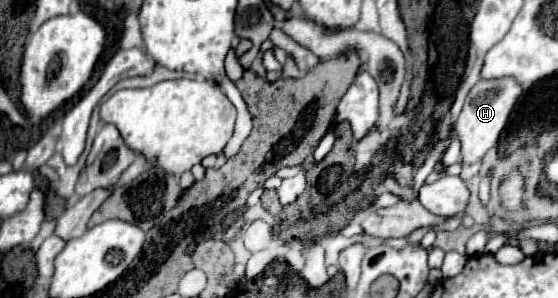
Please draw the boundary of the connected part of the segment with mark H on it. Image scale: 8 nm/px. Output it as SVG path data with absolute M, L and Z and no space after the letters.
M510 77L478 81L470 89L470 93L468 93L468 97L464 101L464 107L462 107L462 111L460 111L458 119L456 119L456 137L458 137L460 145L462 145L460 161L464 165L478 163L484 157L484 153L498 143L500 133L504 131L504 127L508 123L508 115L514 109L520 93L522 93L522 87Z

